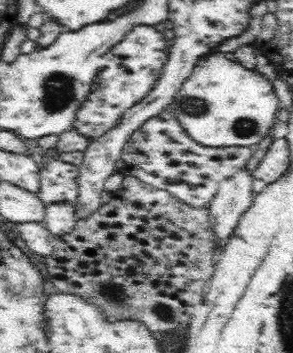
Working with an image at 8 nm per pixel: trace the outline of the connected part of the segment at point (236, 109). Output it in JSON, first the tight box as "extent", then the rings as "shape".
{"extent":[163,51,277,149],"shape":[[[214,51],[199,59],[190,72],[163,111],[172,114],[178,128],[194,144],[209,149],[249,147],[275,122],[277,97],[257,71],[251,72]]]}

